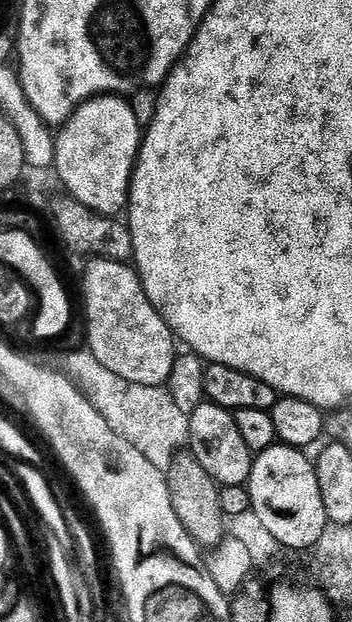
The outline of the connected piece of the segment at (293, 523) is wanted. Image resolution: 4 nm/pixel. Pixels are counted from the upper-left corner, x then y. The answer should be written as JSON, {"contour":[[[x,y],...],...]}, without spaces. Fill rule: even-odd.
{"contour":[[[275,442],[263,452],[255,453],[253,468],[246,483],[250,509],[260,517],[284,550],[312,548],[330,523],[315,463],[307,456],[301,449]]]}

